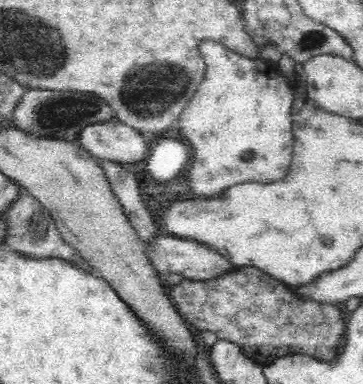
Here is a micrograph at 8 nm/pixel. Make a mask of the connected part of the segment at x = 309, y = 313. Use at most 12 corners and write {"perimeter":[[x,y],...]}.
{"perimeter":[[251,266],[168,289],[198,330],[272,364],[338,354],[342,305]]}

